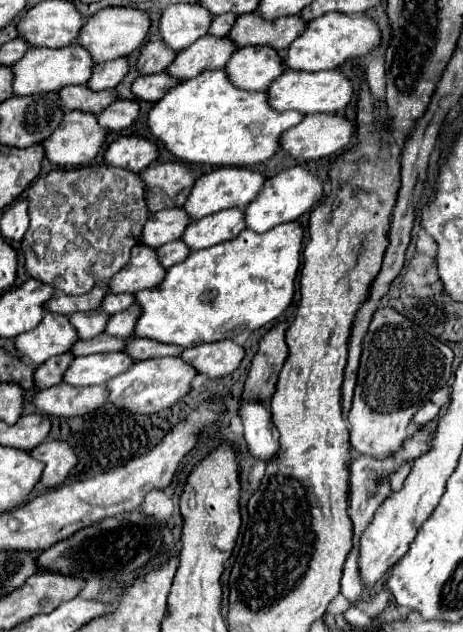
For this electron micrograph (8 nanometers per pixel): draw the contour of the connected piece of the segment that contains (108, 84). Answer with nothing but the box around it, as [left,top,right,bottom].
[90,57,128,91]

